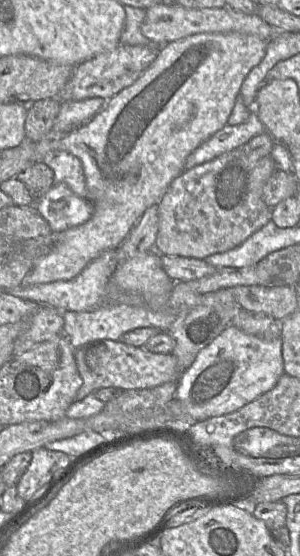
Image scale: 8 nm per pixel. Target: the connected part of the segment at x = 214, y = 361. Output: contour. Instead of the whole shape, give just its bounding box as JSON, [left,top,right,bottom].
[175,325,284,420]

